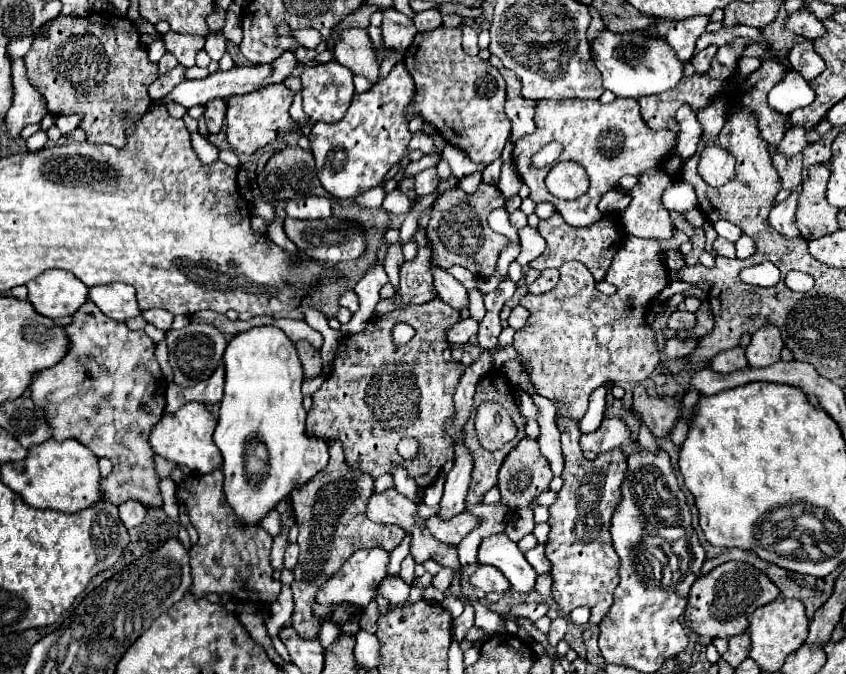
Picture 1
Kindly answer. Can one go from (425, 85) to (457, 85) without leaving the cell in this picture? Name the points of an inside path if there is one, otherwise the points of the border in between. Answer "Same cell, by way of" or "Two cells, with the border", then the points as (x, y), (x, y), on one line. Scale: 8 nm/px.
Same cell, by way of (442, 85)

